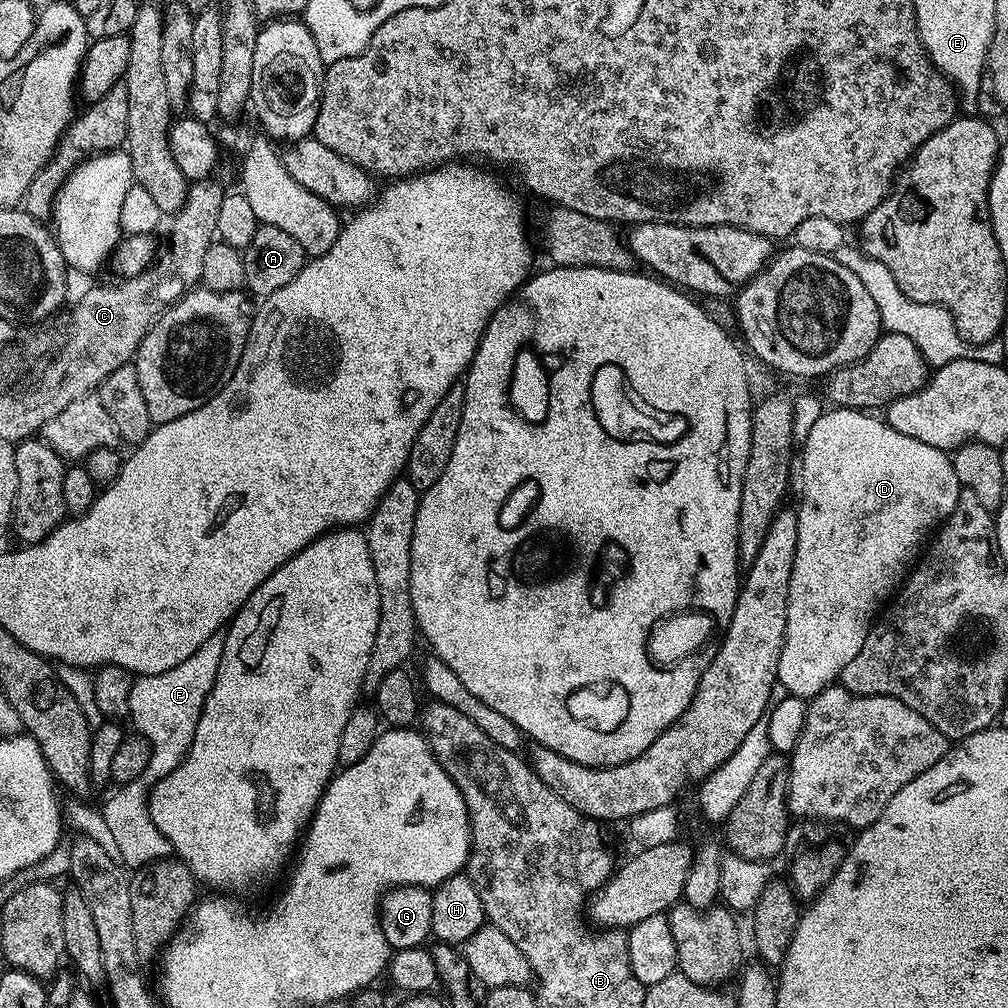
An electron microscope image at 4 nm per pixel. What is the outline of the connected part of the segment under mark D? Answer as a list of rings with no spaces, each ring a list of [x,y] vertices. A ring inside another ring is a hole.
[[[829,407],[820,415],[818,422],[814,422],[814,426],[810,426],[808,437],[802,442],[804,453],[801,456],[799,453],[798,456],[800,504],[798,503],[796,508],[798,550],[794,554],[794,570],[790,574],[786,638],[782,646],[782,658],[778,658],[778,674],[776,675],[779,687],[781,689],[784,687],[784,692],[789,697],[811,698],[817,696],[823,688],[833,687],[839,681],[842,670],[846,670],[846,665],[862,650],[868,632],[877,619],[882,605],[903,585],[910,569],[917,563],[922,552],[919,544],[923,545],[933,535],[934,530],[939,529],[940,525],[947,520],[962,491],[958,482],[958,474],[954,474],[951,459],[946,458],[946,454],[941,448],[926,446],[922,442],[918,442],[918,438],[906,438],[906,434],[898,434],[898,430],[894,430],[888,425],[887,419],[880,417],[879,420],[876,416],[879,415],[869,414],[858,408]]]

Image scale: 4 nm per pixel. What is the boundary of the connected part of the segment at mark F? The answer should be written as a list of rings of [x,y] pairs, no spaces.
[[[223,631],[210,634],[210,638],[206,638],[206,642],[202,642],[202,646],[198,646],[198,650],[194,650],[194,654],[186,658],[186,662],[174,666],[174,670],[136,676],[133,679],[128,716],[136,727],[133,729],[139,735],[145,736],[152,748],[148,768],[142,777],[145,785],[151,786],[166,778],[166,774],[173,772],[187,756],[194,730],[198,726],[198,718],[202,714],[202,706],[216,681],[218,662],[222,662],[224,637]]]

